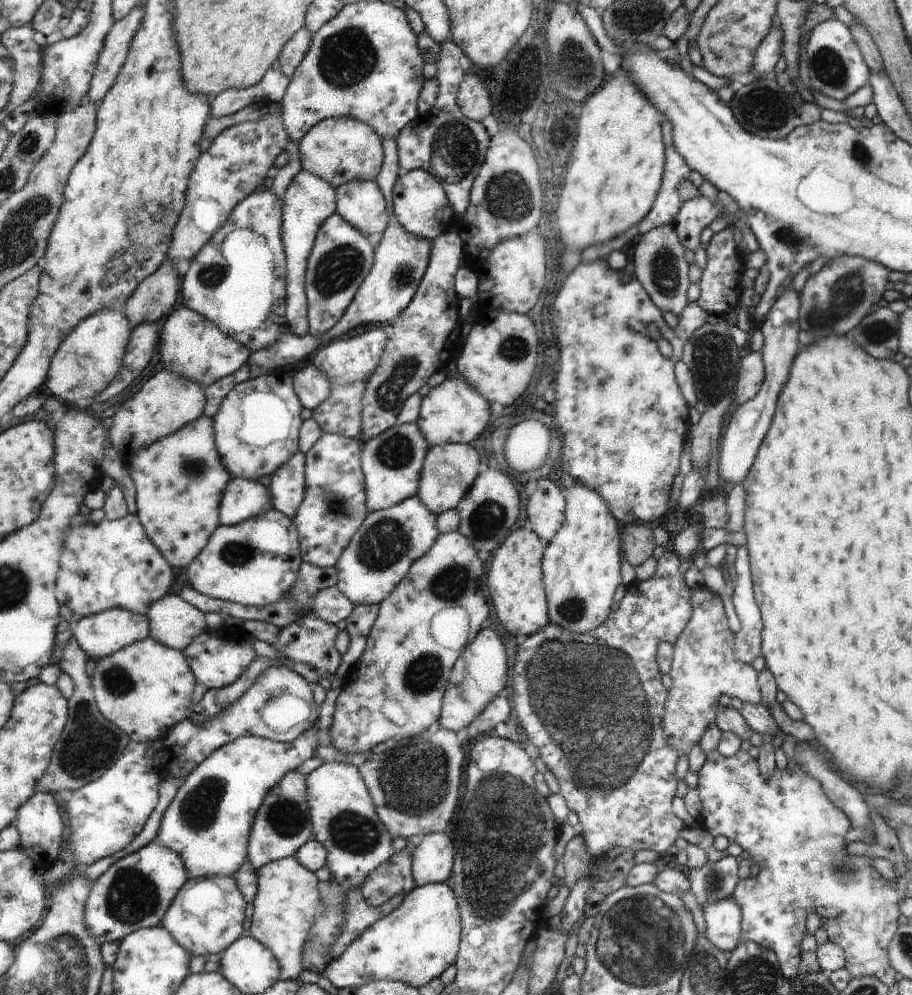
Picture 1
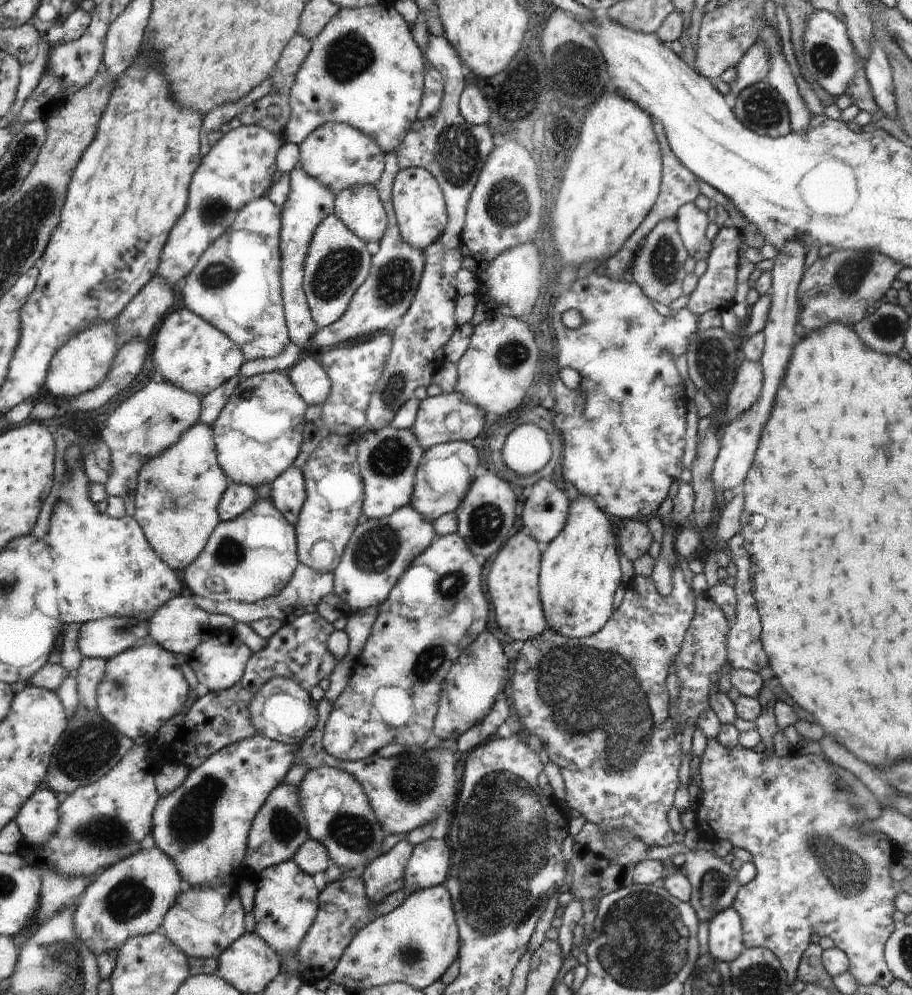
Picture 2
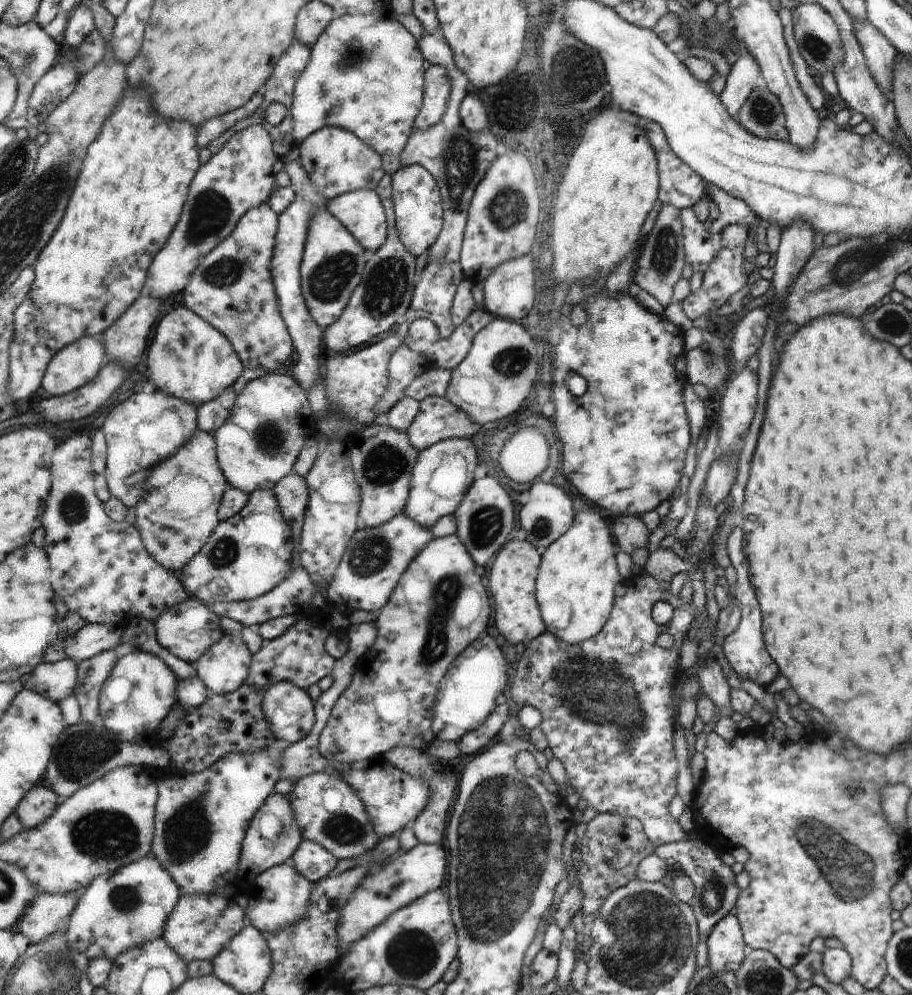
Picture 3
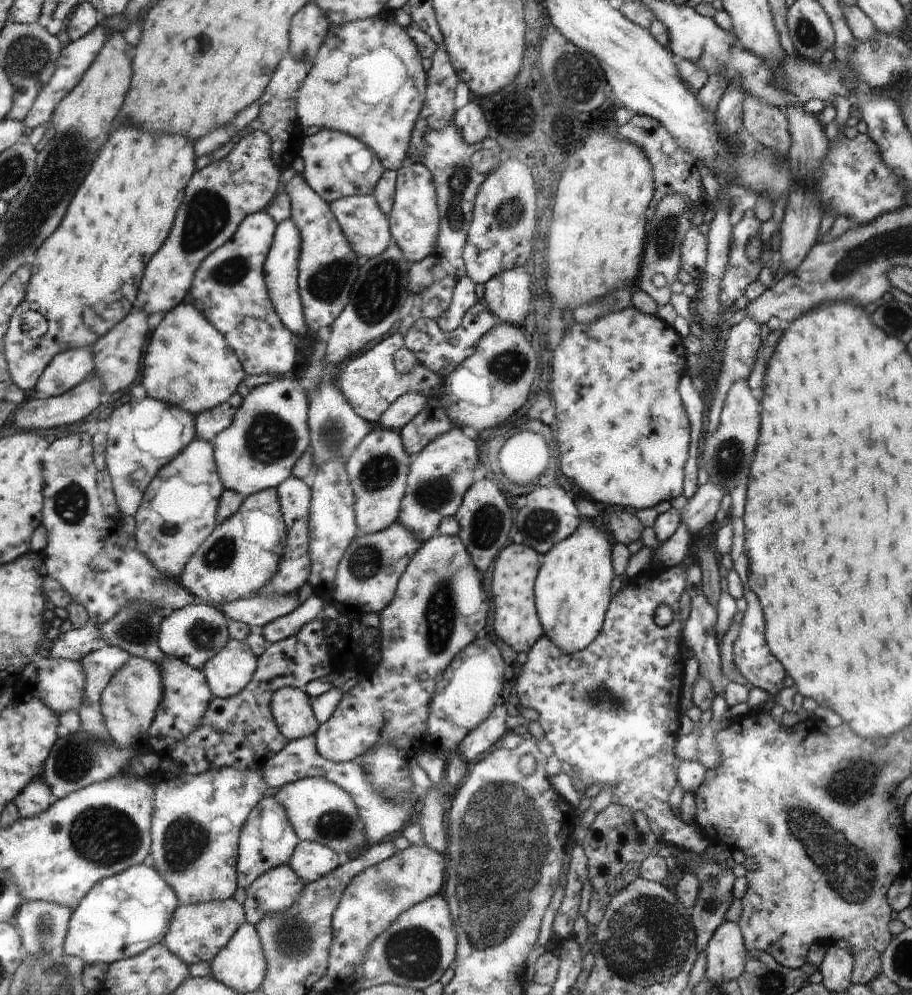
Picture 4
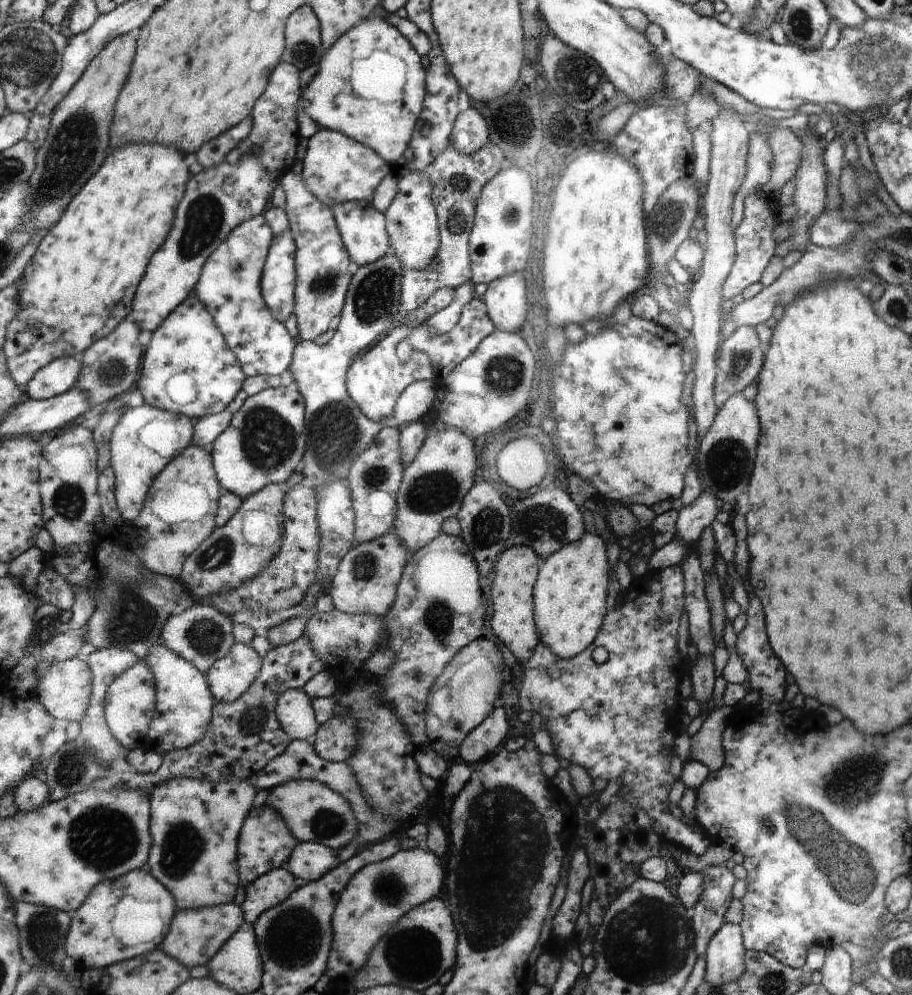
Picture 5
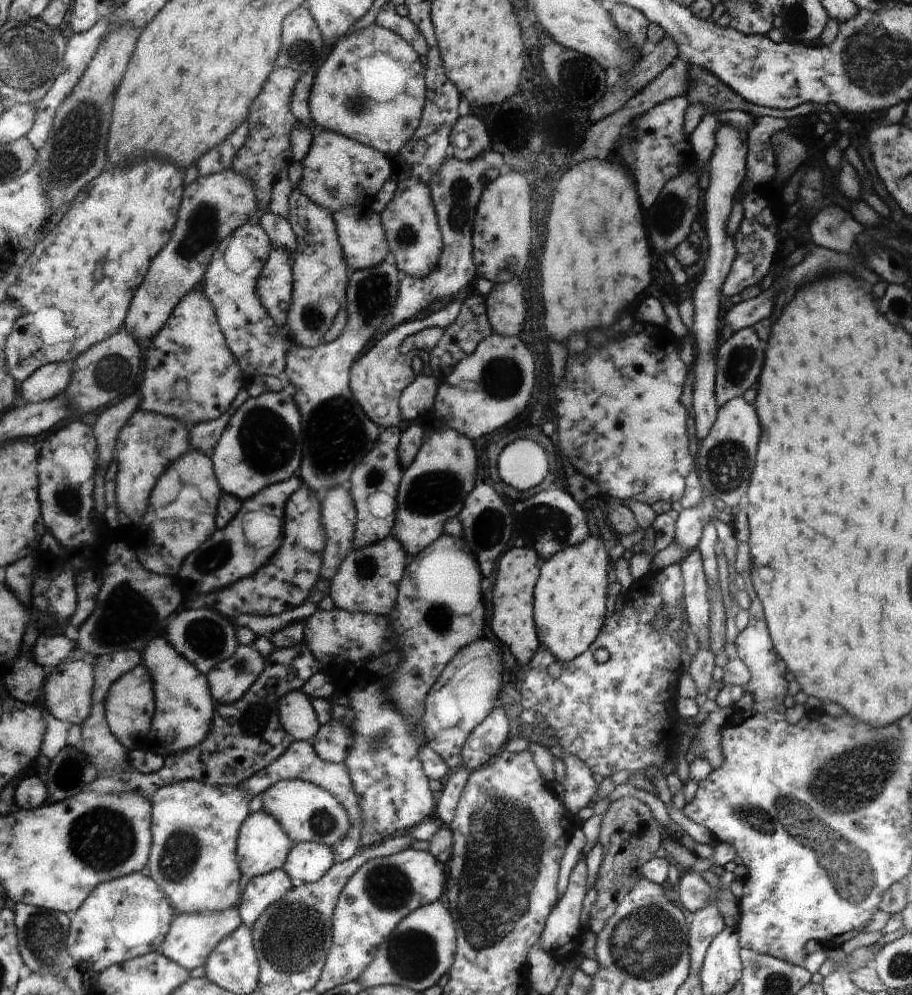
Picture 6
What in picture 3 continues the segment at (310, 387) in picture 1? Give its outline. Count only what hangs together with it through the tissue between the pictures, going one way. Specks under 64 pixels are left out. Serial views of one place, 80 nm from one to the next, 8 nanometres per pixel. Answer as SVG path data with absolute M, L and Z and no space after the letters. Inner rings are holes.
M299 159L285 164L285 178L288 184L295 190L295 199L288 210L279 216L278 230L276 233L276 244L272 260L273 285L276 291L280 314L284 319L289 335L294 340L297 354L292 363L292 377L299 386L308 390L319 381L318 361L319 344L324 337L321 327L319 327L312 315L308 312L305 303L304 293L301 291L301 262L304 258L305 242L309 222L316 213L326 209L328 199L324 198L313 187L313 182L309 179L309 173Z

